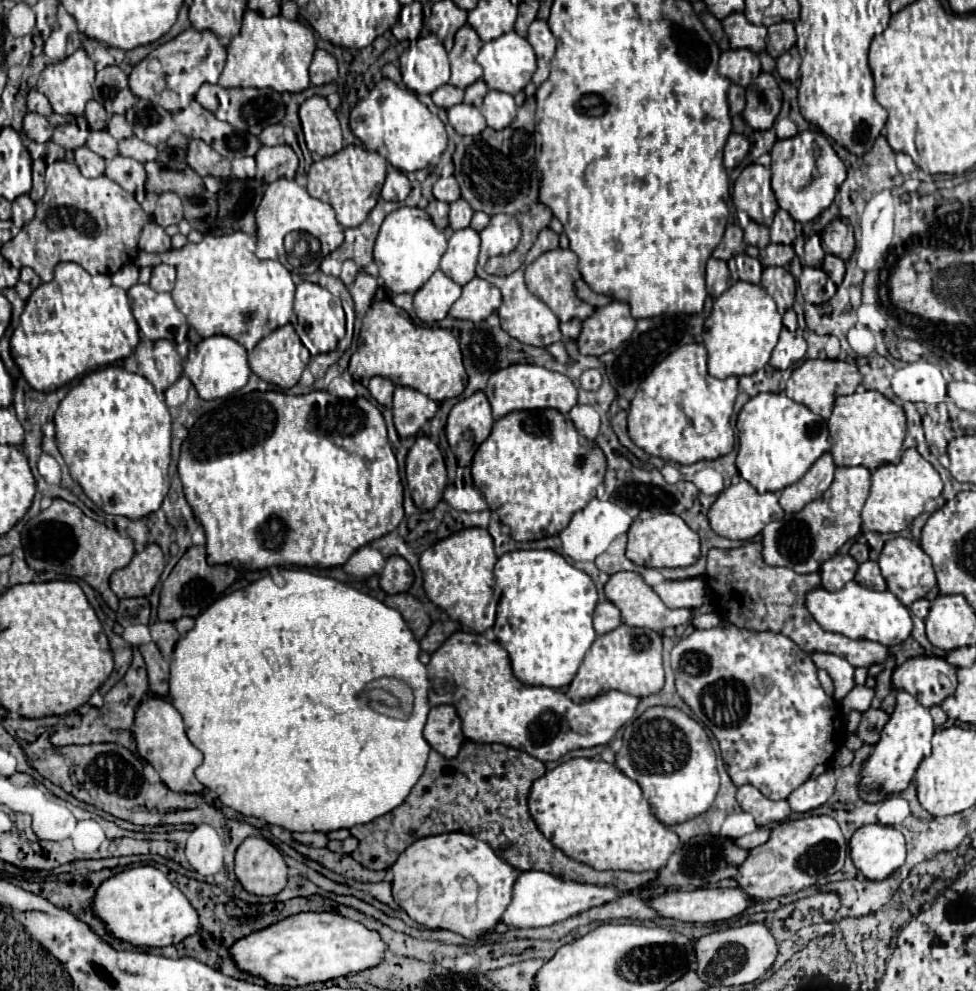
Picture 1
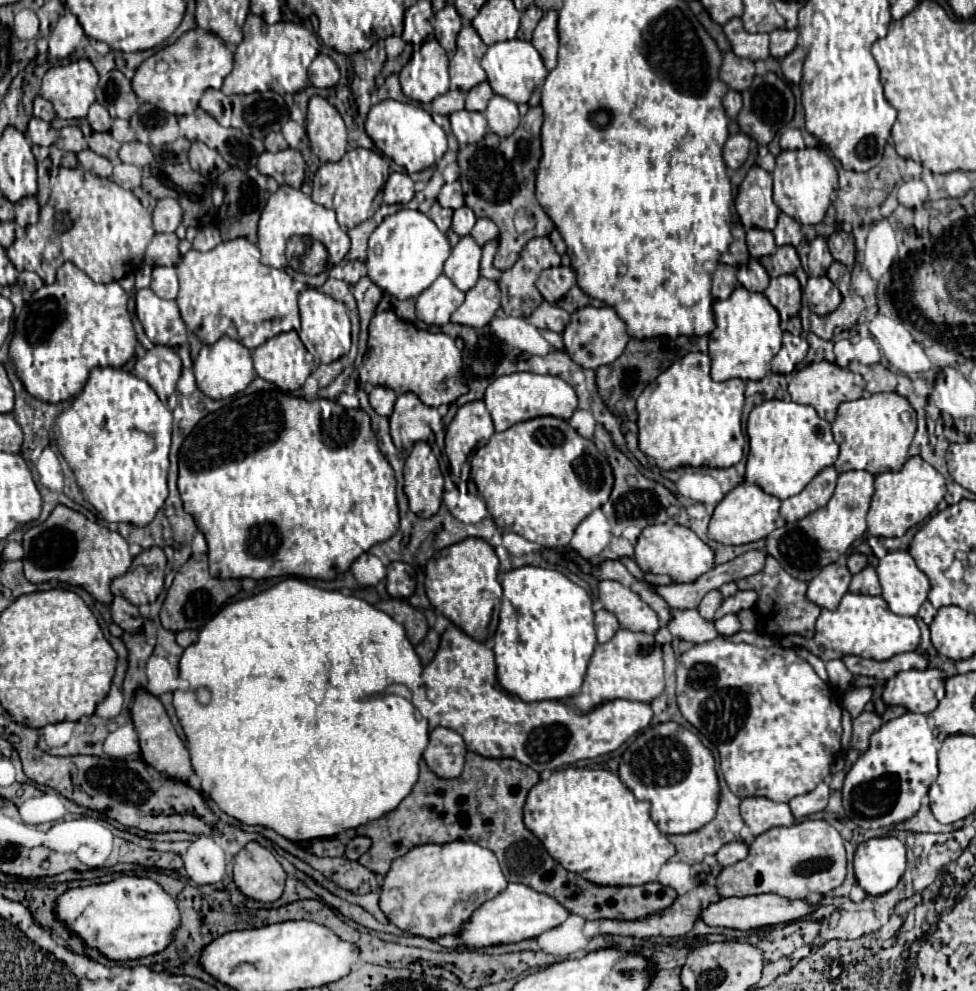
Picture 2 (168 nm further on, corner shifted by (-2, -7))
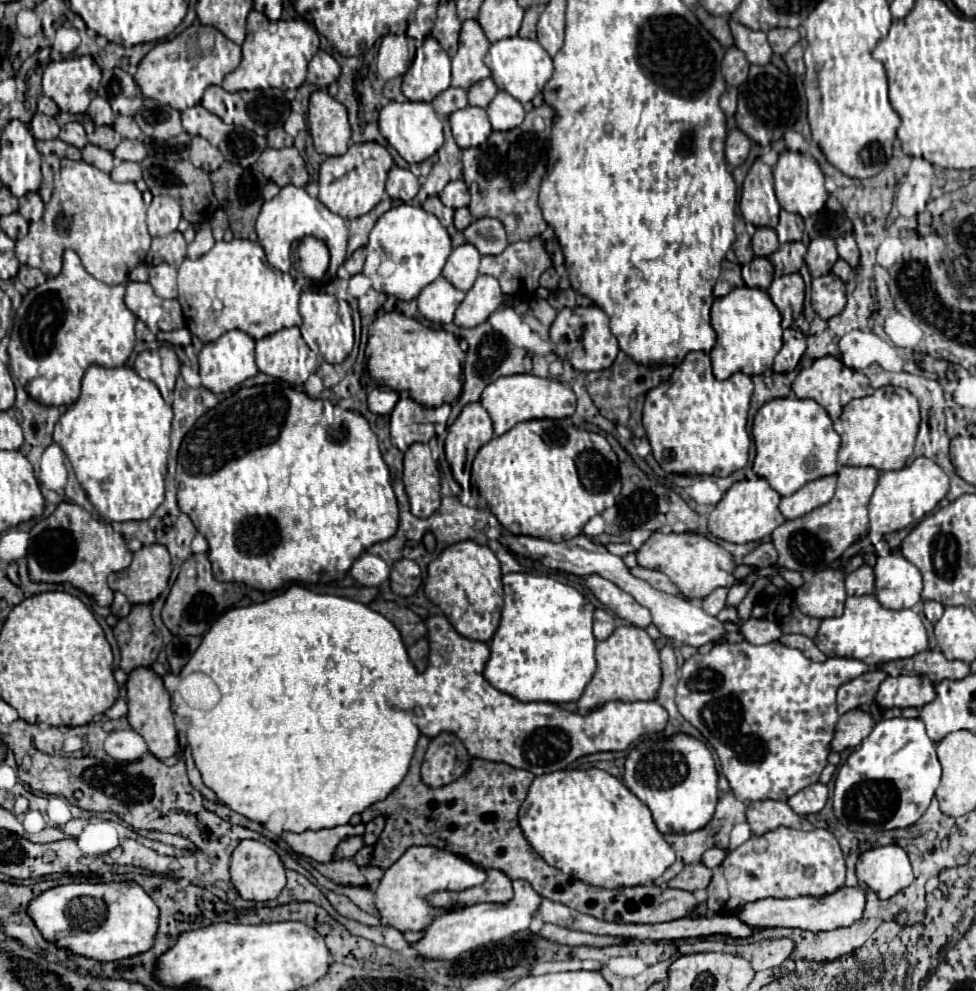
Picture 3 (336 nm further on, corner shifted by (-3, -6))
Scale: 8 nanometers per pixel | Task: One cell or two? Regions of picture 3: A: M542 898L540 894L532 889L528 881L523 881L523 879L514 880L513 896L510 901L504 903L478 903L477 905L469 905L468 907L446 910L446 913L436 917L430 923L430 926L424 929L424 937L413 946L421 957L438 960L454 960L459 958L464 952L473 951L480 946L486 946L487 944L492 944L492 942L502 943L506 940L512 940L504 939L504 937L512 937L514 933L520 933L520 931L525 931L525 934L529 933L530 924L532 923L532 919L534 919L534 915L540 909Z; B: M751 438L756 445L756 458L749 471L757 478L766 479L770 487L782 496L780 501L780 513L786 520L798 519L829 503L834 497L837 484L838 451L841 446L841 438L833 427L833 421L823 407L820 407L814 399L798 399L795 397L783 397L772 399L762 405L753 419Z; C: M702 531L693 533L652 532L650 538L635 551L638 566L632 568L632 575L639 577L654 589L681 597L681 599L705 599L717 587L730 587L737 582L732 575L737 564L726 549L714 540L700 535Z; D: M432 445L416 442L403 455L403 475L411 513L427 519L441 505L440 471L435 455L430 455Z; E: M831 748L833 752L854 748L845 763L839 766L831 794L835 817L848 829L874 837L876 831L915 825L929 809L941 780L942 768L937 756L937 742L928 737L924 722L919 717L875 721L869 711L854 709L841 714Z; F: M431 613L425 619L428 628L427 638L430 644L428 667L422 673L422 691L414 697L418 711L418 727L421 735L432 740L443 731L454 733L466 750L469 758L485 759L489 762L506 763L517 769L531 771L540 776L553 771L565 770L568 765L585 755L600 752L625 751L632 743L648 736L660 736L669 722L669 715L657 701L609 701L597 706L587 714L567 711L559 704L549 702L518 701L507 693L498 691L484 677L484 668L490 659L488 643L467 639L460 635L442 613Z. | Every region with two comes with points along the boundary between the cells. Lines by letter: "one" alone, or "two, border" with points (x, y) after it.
A: one
B: two, border (836, 474), (825, 474), (809, 480), (793, 493), (782, 497)
C: two, border (638, 566), (661, 571), (689, 599)
D: one
E: two, border (876, 721), (870, 732), (855, 748)
F: one

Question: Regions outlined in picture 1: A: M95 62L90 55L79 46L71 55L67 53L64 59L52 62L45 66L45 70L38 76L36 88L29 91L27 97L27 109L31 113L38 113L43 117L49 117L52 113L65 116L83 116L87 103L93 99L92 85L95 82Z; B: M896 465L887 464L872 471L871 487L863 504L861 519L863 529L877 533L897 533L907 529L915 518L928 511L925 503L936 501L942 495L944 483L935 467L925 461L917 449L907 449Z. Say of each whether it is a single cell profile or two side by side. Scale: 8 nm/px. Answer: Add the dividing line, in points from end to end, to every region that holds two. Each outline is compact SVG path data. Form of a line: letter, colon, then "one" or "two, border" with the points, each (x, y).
A: two, border (36, 87), (46, 98), (54, 112)
B: one

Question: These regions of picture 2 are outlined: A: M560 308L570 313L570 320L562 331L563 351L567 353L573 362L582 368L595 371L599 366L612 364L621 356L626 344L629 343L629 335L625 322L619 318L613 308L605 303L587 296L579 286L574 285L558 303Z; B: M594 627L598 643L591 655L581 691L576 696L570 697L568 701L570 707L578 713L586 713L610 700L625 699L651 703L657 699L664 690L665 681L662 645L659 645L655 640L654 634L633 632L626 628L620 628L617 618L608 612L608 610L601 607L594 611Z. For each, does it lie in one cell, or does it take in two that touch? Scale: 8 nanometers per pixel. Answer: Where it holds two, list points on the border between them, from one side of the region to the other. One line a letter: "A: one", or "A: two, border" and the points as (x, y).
A: two, border (605, 305), (599, 307), (586, 305), (570, 313)
B: two, border (620, 628), (607, 641), (598, 643)

